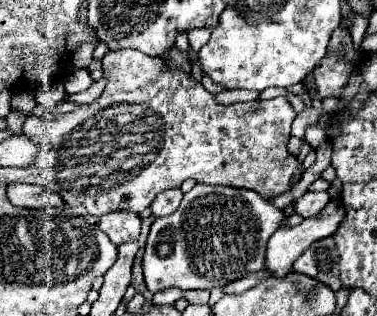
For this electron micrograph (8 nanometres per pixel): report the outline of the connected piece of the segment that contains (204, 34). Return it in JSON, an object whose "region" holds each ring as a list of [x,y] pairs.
{"region":[[[198,28],[189,31],[187,36],[192,49],[198,53],[202,46],[209,41],[211,33],[212,29],[210,28]]]}

